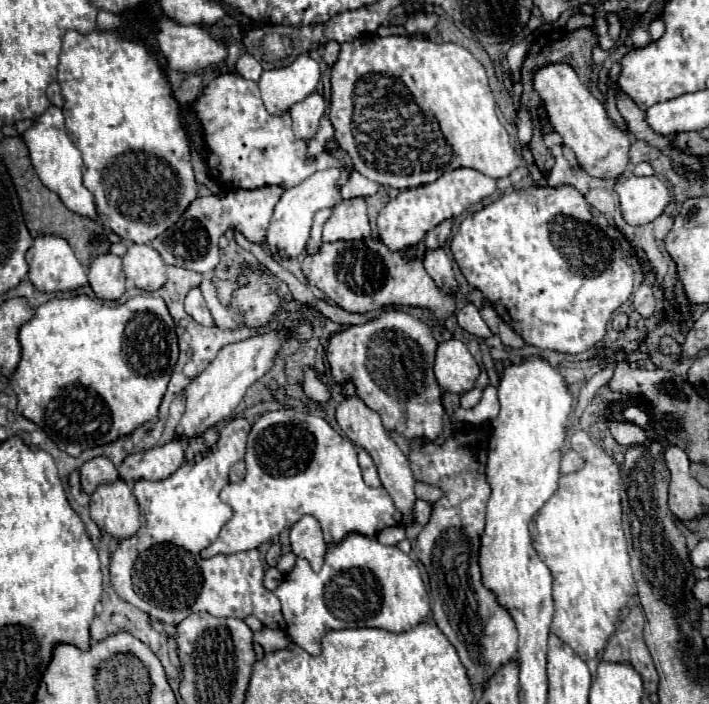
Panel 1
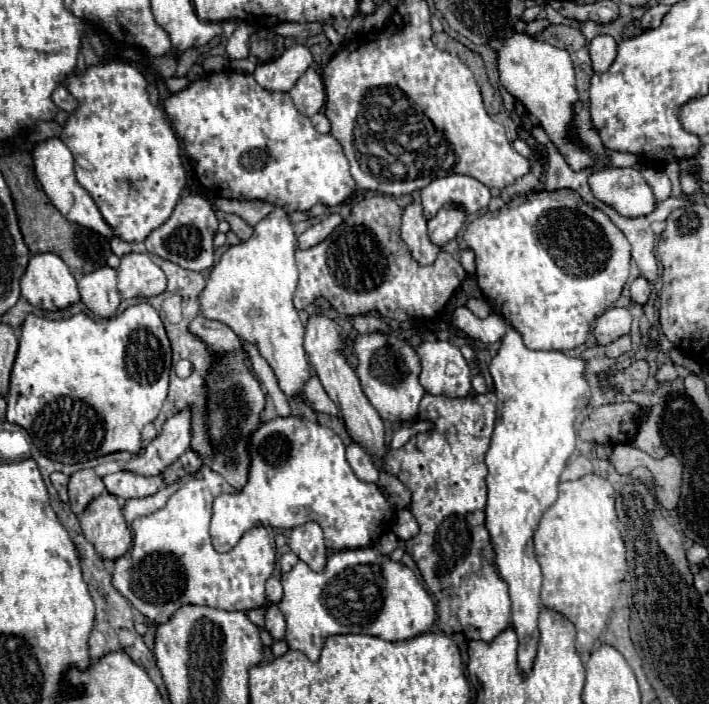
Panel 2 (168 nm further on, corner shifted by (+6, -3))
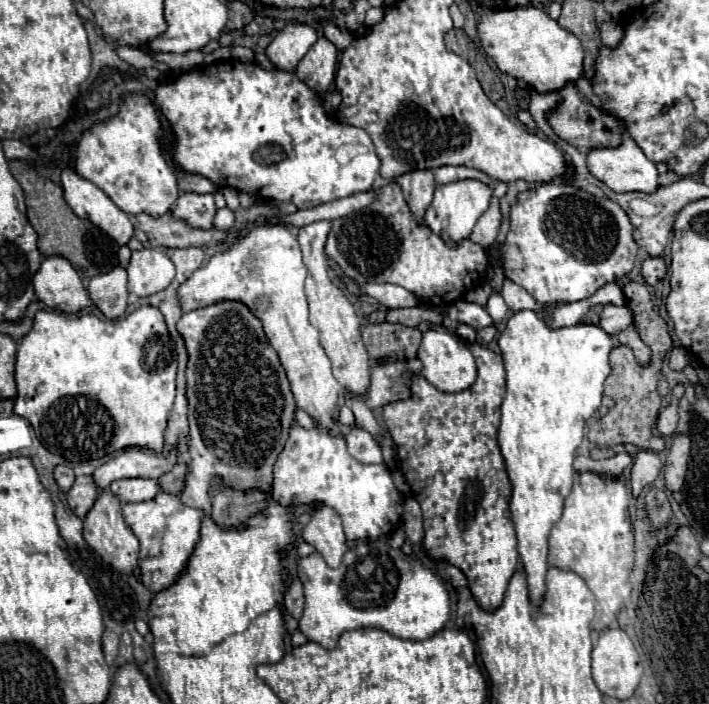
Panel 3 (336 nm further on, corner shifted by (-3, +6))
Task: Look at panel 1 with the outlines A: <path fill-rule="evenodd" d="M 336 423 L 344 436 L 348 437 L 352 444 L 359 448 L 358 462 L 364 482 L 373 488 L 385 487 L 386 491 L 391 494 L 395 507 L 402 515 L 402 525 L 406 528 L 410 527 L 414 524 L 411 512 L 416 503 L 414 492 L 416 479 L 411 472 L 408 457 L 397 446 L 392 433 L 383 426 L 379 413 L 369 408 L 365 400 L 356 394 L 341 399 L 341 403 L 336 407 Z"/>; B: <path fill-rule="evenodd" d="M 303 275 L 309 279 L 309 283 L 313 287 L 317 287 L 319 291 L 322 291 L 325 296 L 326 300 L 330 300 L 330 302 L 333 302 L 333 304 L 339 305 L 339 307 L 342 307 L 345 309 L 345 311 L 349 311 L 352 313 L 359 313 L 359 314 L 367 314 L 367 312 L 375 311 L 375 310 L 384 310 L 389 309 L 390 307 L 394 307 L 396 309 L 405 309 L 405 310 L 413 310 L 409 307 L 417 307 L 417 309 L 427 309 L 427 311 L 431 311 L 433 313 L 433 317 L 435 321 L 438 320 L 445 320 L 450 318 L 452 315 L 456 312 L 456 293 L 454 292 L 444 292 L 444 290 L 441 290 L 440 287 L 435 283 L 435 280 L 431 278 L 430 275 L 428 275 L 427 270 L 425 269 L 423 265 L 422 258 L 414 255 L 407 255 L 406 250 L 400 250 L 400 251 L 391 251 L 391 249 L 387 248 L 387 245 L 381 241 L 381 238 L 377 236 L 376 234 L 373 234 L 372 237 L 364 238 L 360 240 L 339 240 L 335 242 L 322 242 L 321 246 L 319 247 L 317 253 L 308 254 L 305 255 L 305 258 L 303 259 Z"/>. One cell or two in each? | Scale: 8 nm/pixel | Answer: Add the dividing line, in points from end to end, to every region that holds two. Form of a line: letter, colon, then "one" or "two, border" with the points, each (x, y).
A: two, border (359, 449), (362, 448), (370, 456), (382, 485)
B: one

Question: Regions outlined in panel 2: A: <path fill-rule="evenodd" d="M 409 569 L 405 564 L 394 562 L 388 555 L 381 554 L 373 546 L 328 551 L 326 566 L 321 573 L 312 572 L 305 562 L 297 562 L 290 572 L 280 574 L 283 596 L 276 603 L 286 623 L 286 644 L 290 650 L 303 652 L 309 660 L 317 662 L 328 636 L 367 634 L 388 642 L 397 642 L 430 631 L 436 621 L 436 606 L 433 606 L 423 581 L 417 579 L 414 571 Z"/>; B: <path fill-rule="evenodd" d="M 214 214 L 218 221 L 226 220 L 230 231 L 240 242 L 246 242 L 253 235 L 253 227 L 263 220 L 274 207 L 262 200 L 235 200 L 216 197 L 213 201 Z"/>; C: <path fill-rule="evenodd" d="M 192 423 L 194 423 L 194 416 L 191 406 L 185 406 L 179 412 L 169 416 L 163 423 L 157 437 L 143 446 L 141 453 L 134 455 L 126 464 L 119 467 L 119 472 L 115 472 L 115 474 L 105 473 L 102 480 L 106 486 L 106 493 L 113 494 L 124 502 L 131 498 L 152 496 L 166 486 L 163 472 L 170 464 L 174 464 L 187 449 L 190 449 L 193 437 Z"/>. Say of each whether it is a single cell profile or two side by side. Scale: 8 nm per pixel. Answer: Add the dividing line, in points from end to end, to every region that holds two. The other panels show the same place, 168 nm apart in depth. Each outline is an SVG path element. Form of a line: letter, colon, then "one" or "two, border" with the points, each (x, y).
A: one
B: two, border (214, 207), (216, 206), (225, 212), (235, 213), (252, 229)
C: two, border (122, 468), (143, 475), (162, 475)

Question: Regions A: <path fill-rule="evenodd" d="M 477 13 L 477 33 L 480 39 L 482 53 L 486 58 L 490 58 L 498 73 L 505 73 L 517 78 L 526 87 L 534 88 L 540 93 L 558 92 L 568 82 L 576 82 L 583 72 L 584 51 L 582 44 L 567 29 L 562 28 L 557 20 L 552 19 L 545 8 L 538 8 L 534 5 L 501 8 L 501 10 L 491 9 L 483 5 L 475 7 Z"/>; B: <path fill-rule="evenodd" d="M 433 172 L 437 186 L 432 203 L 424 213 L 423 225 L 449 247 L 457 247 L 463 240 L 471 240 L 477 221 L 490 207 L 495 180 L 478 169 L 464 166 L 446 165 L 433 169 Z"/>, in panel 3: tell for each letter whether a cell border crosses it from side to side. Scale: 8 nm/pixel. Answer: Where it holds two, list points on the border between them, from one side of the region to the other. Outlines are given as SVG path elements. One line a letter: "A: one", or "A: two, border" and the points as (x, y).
A: one
B: two, border (437, 185), (464, 178), (476, 178), (492, 186)

